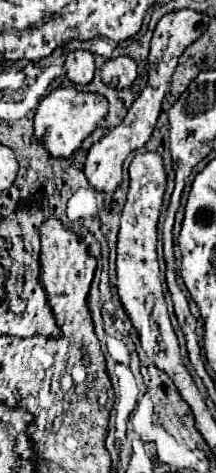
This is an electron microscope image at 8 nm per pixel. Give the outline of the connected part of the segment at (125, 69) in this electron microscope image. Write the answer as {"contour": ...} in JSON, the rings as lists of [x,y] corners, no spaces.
{"contour":[[[125,55],[117,59],[109,59],[101,67],[101,77],[103,77],[103,83],[113,89],[131,87],[137,77],[137,63]]]}

